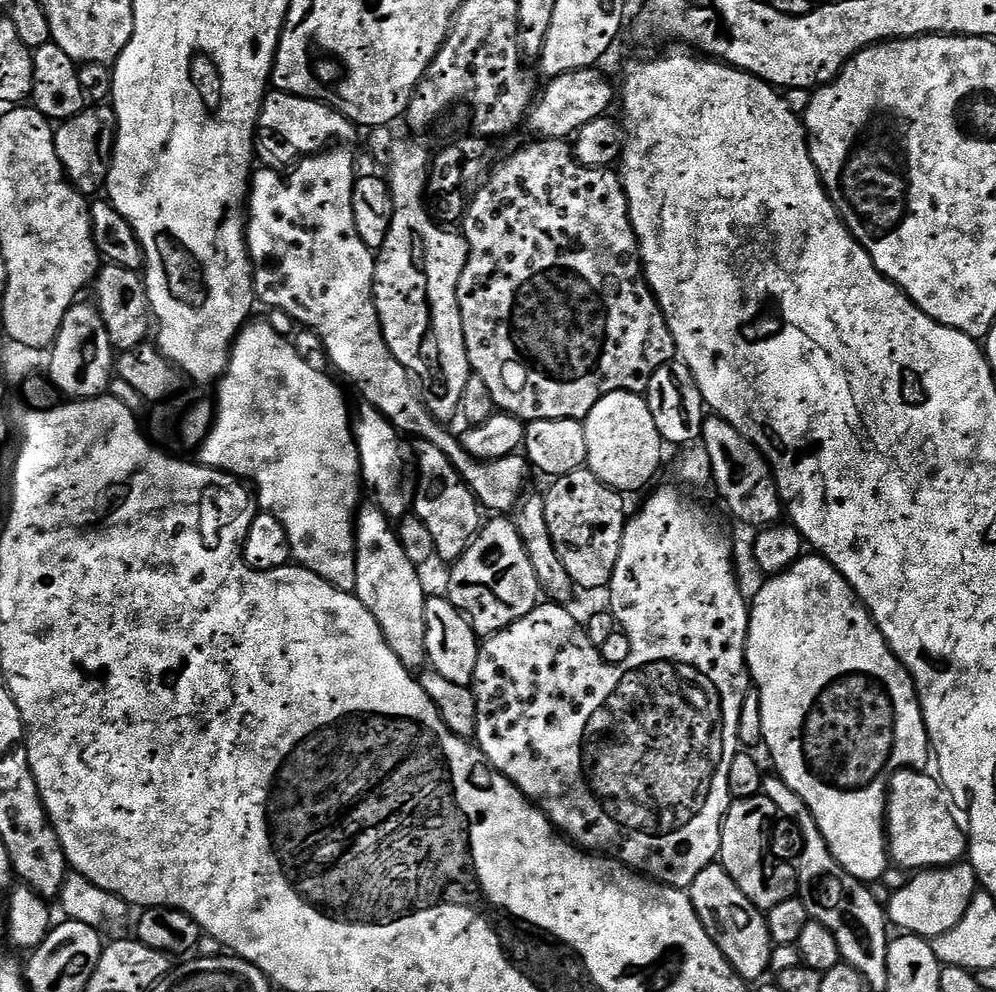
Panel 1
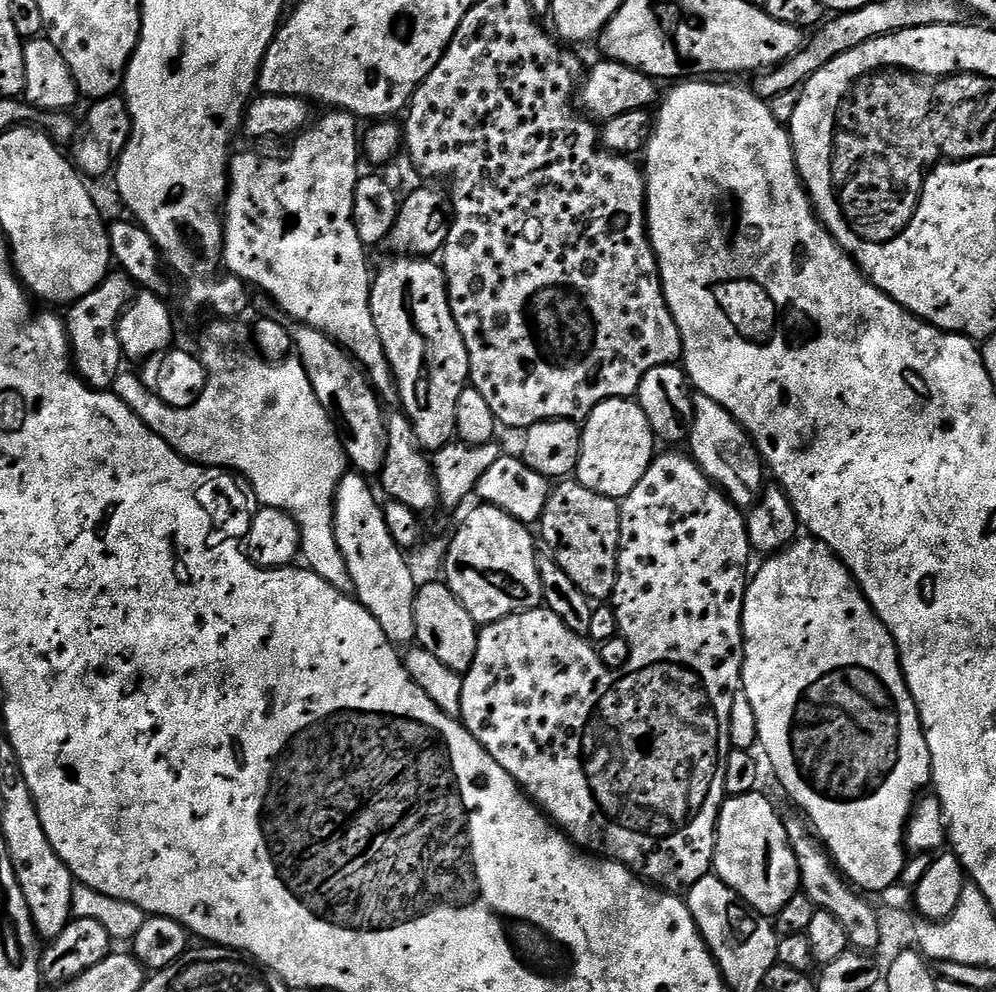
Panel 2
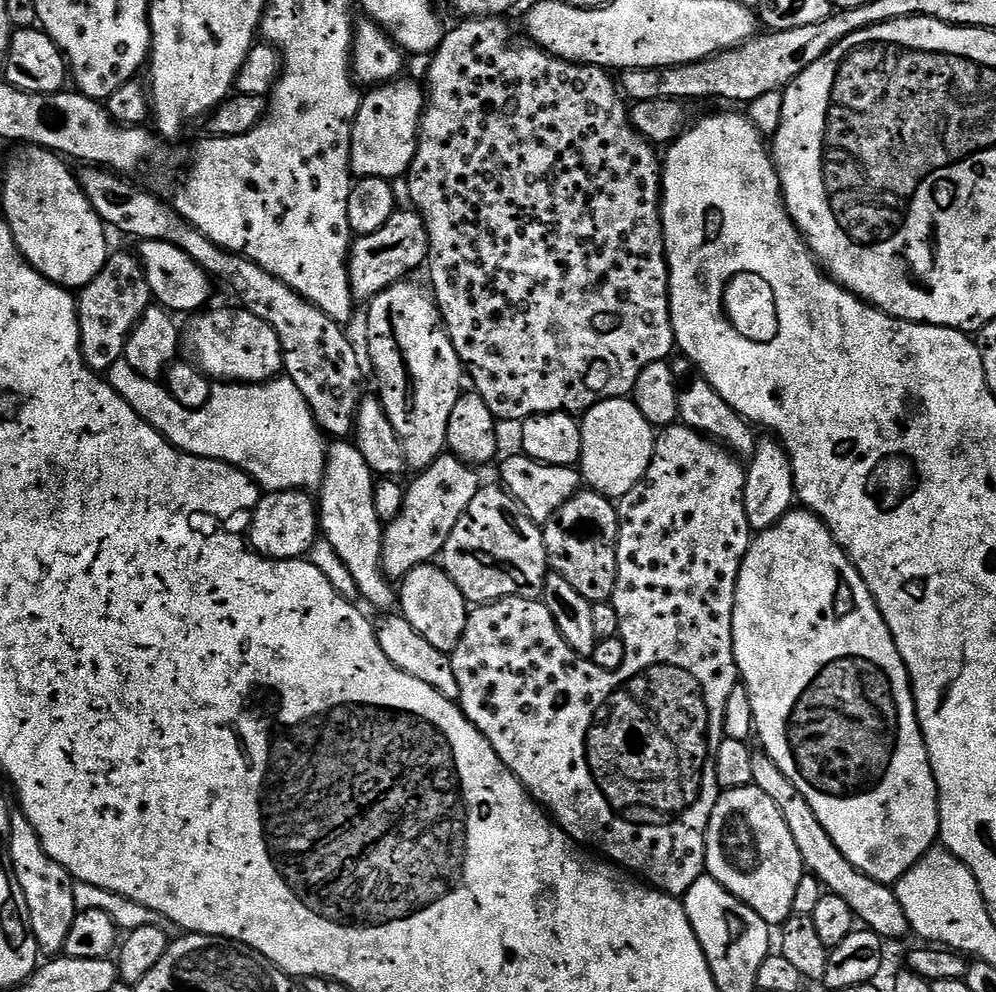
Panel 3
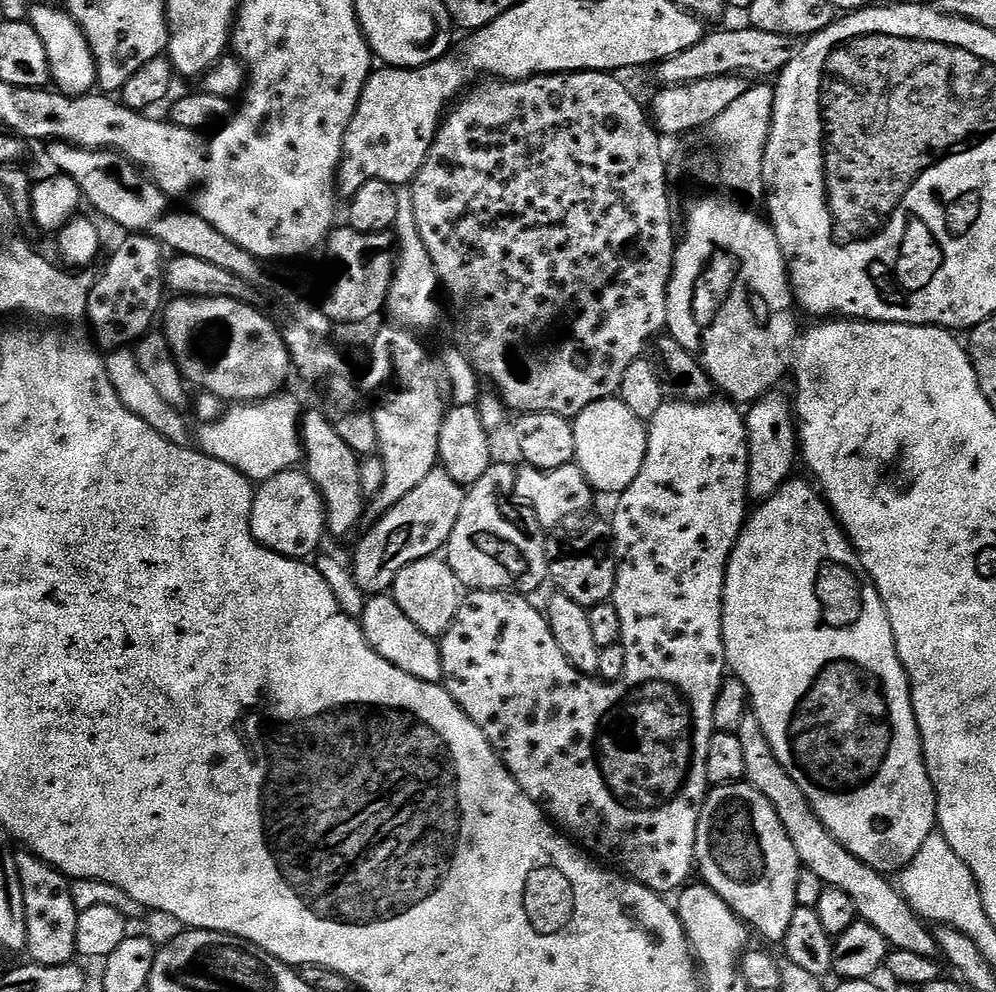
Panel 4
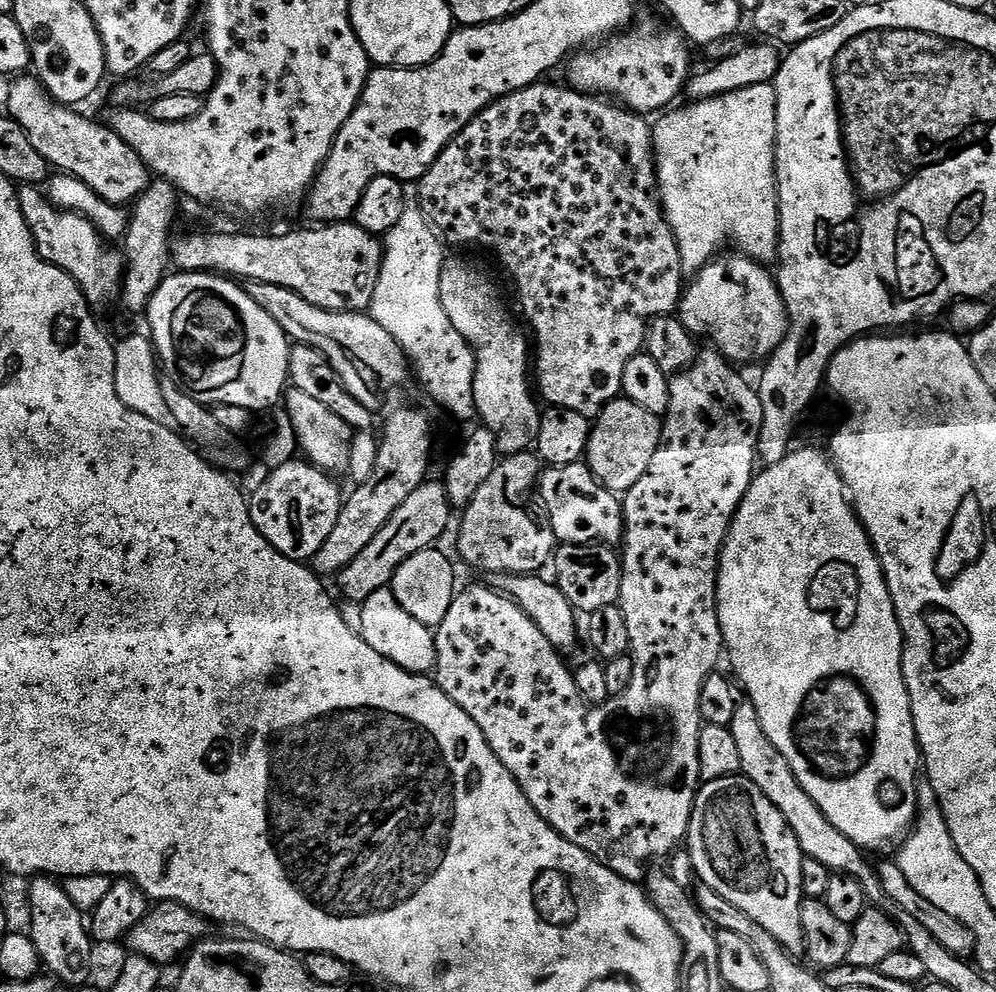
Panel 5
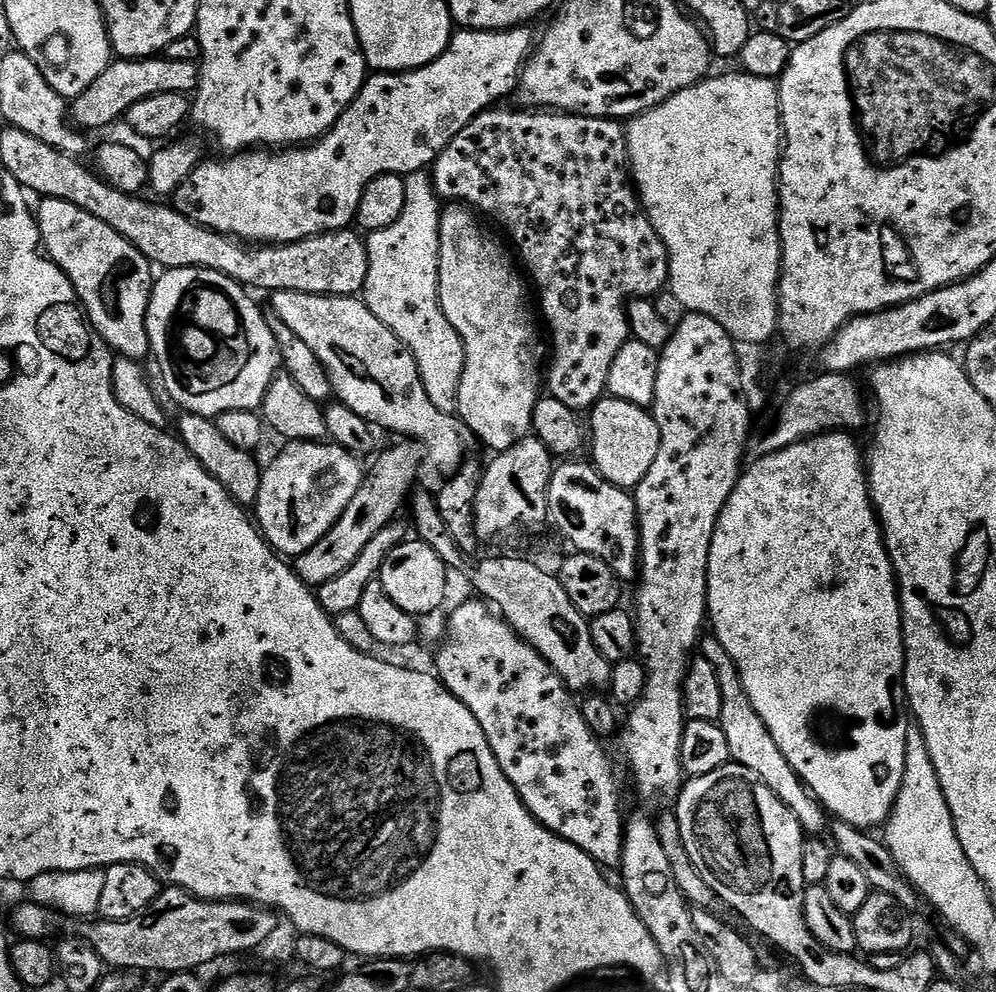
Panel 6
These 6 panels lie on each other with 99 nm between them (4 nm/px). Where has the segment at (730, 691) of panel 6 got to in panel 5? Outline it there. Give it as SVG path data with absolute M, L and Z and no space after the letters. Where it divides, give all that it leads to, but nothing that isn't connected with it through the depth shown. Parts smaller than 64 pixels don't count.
M737 706L730 727L741 756L741 773L750 782L754 782L754 786L758 786L758 790L762 790L762 794L766 794L766 798L770 798L770 802L774 802L774 806L778 806L778 810L786 818L790 830L794 830L794 838L798 838L798 846L803 850L805 857L809 860L822 862L822 866L826 866L834 874L853 876L855 880L860 881L869 901L883 901L885 895L880 880L876 877L875 867L864 861L865 853L861 848L853 840L846 838L846 834L842 834L842 830L833 826L826 818L826 814L822 814L822 810L814 802L814 798L810 798L810 794L806 794L806 790L802 790L794 770L790 770L790 762L786 762L786 758L782 758L778 746L774 746L774 742L770 742L770 738L766 738L766 730L762 730L758 710L751 706L745 706L745 708Z

